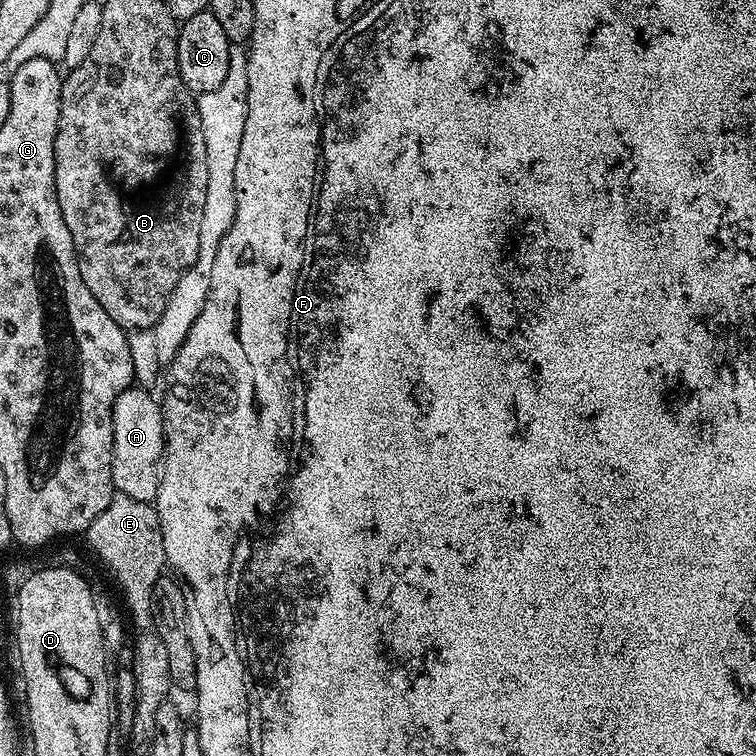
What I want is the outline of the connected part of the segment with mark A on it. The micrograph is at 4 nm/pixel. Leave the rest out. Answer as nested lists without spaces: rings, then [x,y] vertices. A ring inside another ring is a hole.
[[[144,386],[126,389],[112,407],[114,446],[112,447],[112,487],[121,496],[155,501],[160,466],[164,458],[164,413]]]

